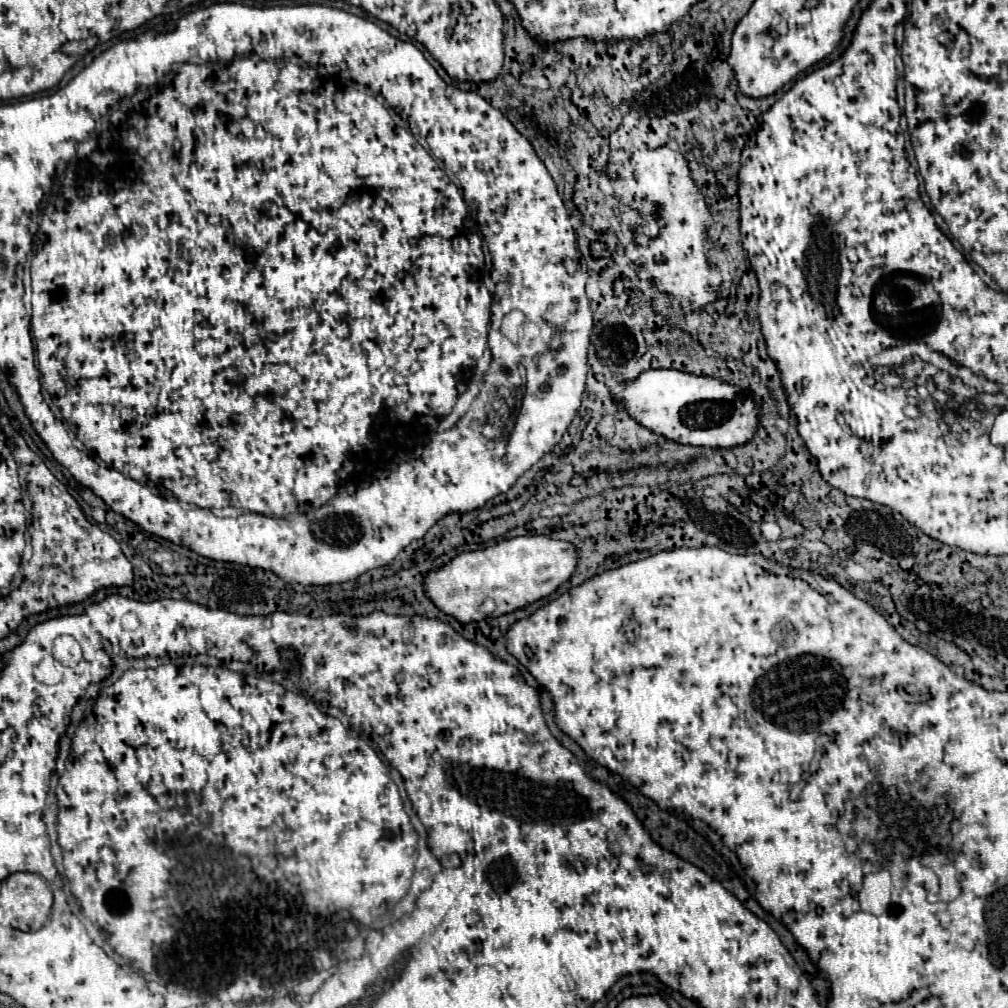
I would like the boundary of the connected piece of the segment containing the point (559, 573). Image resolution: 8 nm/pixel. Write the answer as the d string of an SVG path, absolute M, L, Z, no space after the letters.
M518 536L494 546L460 552L448 564L424 576L424 594L448 616L462 624L480 622L488 616L508 614L552 594L576 568L572 544L548 536Z

